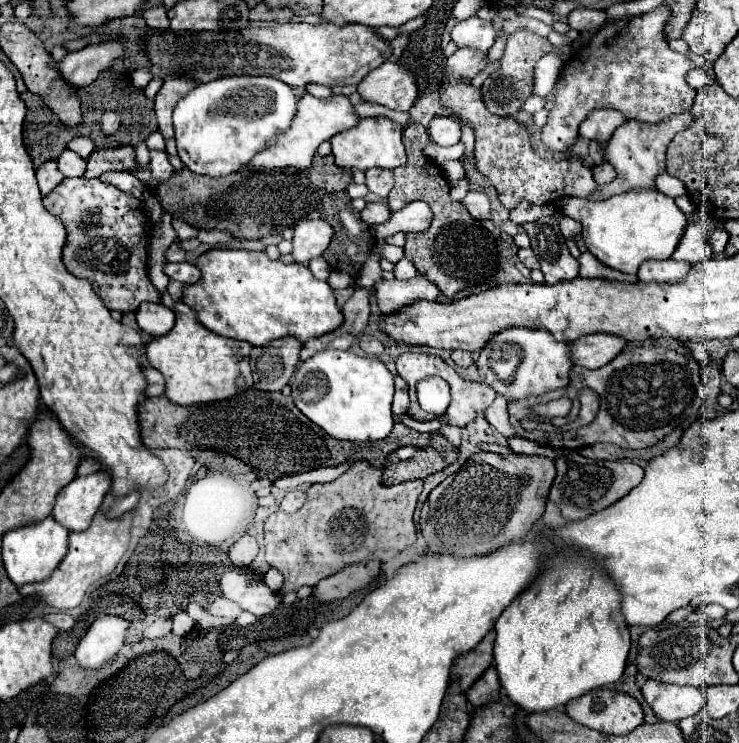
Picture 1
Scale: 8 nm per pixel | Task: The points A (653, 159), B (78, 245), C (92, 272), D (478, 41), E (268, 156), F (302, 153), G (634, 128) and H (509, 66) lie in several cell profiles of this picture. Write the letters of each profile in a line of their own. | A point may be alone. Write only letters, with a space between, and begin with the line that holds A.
A G
B C
D
E F
H

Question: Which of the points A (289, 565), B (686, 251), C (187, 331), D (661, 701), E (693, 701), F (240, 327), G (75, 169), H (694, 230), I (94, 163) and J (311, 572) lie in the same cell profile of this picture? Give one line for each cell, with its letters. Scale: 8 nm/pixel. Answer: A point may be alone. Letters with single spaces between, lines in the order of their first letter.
A J
B H
C
D E
F
G
I

